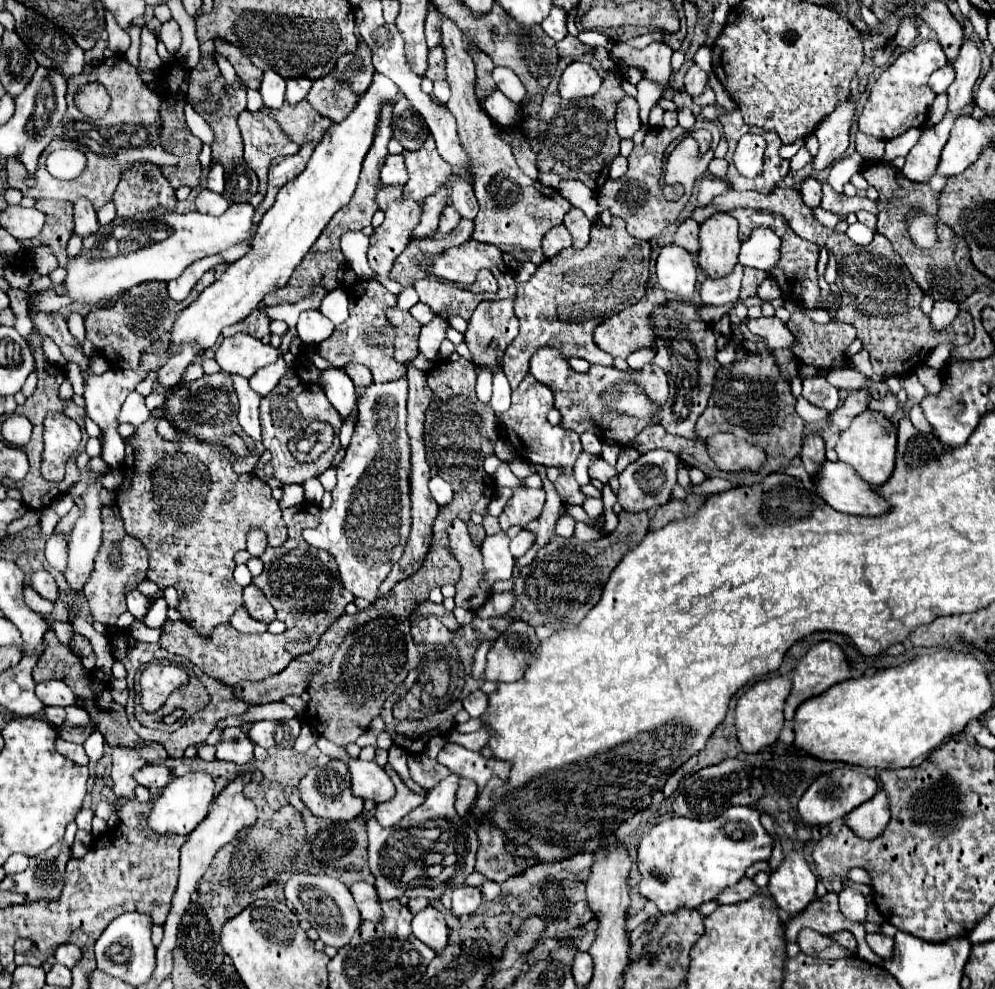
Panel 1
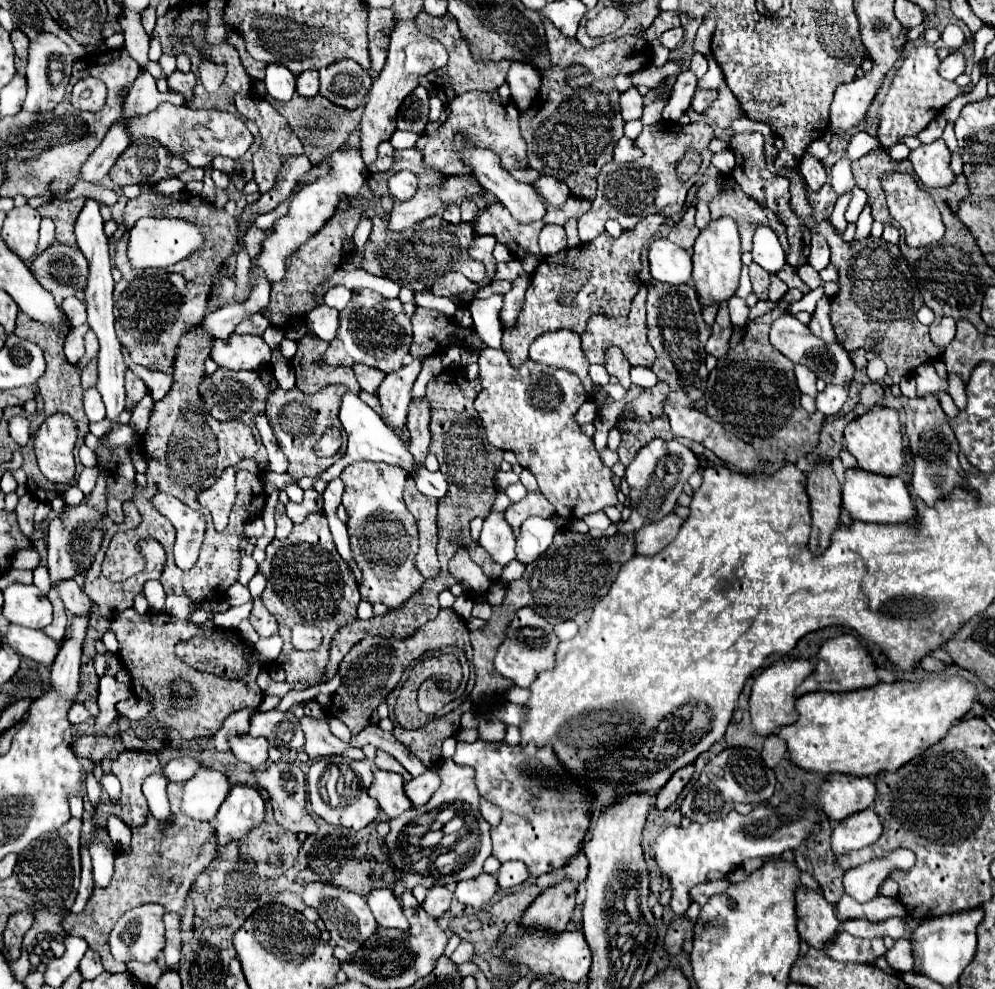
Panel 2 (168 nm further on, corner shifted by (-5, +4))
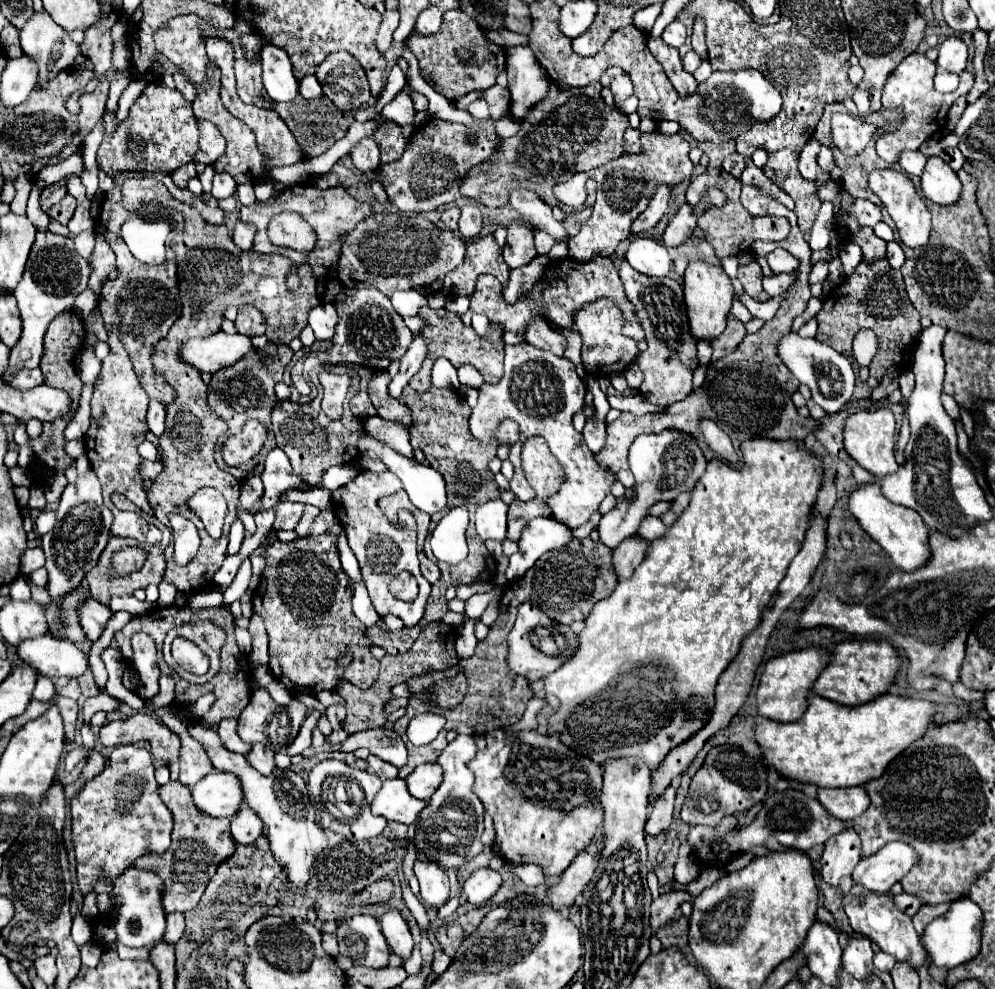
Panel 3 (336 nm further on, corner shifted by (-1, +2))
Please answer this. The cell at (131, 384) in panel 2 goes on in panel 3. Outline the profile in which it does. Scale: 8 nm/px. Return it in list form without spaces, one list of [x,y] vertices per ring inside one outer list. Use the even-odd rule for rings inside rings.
[[[112,328],[108,334],[110,354],[102,362],[102,372],[98,376],[98,382],[94,386],[92,394],[92,418],[90,428],[84,436],[86,440],[86,456],[102,484],[102,496],[104,504],[108,507],[112,492],[120,492],[128,496],[142,512],[152,514],[152,508],[146,500],[146,492],[142,490],[142,478],[138,478],[138,472],[134,472],[134,464],[140,464],[140,454],[136,452],[138,444],[144,440],[146,432],[146,408],[148,408],[148,394],[144,388],[140,388],[140,382],[136,380],[136,372],[132,372],[132,362],[118,340],[118,330]]]

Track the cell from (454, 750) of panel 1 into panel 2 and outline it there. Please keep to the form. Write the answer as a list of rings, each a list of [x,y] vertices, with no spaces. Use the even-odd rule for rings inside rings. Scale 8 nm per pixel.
[[[458,742],[454,760],[464,766],[472,766],[476,770],[476,786],[482,798],[490,800],[502,810],[502,822],[492,828],[492,842],[494,842],[494,856],[500,862],[520,860],[528,866],[530,876],[540,876],[552,870],[558,870],[570,862],[574,854],[584,844],[584,836],[590,828],[590,808],[592,808],[592,794],[586,786],[578,784],[574,776],[560,764],[550,744],[536,746],[534,742],[522,746],[510,746],[506,742]]]

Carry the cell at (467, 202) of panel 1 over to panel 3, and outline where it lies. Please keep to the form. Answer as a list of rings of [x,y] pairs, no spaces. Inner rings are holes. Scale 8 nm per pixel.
[[[468,202],[466,206],[462,206],[458,230],[466,240],[474,238],[482,230],[482,214],[480,214],[480,208],[474,202]]]

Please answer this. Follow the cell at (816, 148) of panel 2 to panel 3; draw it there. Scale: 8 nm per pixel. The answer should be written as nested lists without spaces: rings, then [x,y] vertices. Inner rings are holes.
[[[822,146],[820,148],[820,154],[818,154],[818,166],[824,170],[824,172],[830,172],[832,166],[834,166],[834,158],[832,158],[832,152],[828,146]]]

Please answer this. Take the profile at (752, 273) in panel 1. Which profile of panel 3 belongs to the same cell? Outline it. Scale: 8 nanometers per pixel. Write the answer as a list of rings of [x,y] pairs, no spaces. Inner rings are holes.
[[[750,262],[748,266],[738,268],[738,280],[742,282],[744,290],[758,302],[766,302],[768,294],[762,288],[762,268],[758,262]]]

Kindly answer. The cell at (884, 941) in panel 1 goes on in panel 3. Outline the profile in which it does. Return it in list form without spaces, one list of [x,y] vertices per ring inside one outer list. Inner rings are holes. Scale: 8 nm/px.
[[[878,952],[876,956],[874,956],[874,966],[878,968],[878,970],[884,970],[884,972],[890,972],[894,966],[896,966],[896,958],[894,956],[888,956],[888,954],[884,954],[884,952]]]

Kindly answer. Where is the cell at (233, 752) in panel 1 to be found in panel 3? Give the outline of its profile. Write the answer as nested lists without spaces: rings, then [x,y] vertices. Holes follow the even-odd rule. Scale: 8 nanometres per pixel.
[[[254,744],[252,750],[246,754],[246,760],[250,766],[260,770],[262,774],[270,774],[274,770],[274,752],[266,748],[264,744]]]

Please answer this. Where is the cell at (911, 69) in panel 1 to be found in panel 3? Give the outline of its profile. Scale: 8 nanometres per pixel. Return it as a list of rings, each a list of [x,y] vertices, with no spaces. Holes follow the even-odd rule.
[[[914,52],[906,56],[898,64],[898,68],[888,76],[884,84],[882,106],[888,110],[896,110],[896,108],[902,110],[902,124],[894,132],[886,132],[876,140],[876,152],[882,160],[892,164],[898,160],[898,154],[902,150],[918,150],[924,140],[940,132],[946,126],[946,114],[954,104],[954,100],[968,94],[974,84],[972,72],[964,71],[959,74],[960,83],[954,92],[940,94],[934,88],[934,74],[936,74],[936,64],[928,60],[922,52]]]

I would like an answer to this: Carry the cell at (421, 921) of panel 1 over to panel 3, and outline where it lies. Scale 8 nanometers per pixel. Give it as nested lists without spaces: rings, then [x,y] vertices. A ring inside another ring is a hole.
[[[420,862],[414,864],[414,874],[420,882],[420,902],[430,908],[440,908],[450,898],[450,884],[446,872],[434,862]]]

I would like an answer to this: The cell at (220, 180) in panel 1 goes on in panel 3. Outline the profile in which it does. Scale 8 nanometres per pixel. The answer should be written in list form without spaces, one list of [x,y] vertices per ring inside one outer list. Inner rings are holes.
[[[214,174],[214,186],[212,186],[212,196],[222,200],[228,198],[236,192],[236,182],[230,174]]]

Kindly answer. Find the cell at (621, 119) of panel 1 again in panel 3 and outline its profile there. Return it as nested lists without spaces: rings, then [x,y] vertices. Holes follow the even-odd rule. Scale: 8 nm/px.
[[[628,76],[616,78],[610,88],[612,88],[612,94],[614,94],[614,102],[616,102],[616,104],[624,102],[626,98],[630,98],[630,96],[634,94],[634,86],[632,86],[632,82],[630,82]]]

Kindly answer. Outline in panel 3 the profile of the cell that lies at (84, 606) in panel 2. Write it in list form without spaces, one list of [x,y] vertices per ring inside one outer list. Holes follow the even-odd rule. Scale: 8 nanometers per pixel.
[[[86,598],[80,608],[78,608],[78,616],[80,616],[80,626],[84,628],[84,634],[90,642],[98,640],[108,618],[112,616],[112,610],[106,608],[104,604],[100,604],[98,600],[94,598]]]

